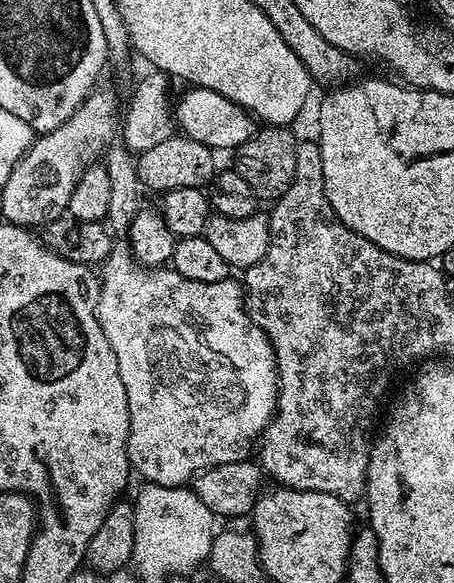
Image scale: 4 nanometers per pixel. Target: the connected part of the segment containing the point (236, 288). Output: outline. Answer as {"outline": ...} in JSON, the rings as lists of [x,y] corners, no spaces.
{"outline":[[[124,246],[113,247],[111,254],[102,265],[99,273],[100,291],[96,297],[96,317],[118,358],[118,374],[122,374],[122,386],[126,386],[126,402],[130,410],[130,430],[128,431],[128,463],[131,471],[141,476],[141,481],[161,484],[171,488],[187,485],[197,474],[226,462],[238,462],[253,455],[254,445],[259,441],[264,427],[276,413],[276,355],[272,343],[266,334],[250,318],[244,307],[244,290],[239,279],[229,278],[222,282],[193,282],[191,278],[182,278],[171,266],[161,266],[151,270],[143,264],[137,264],[131,251]]]}

